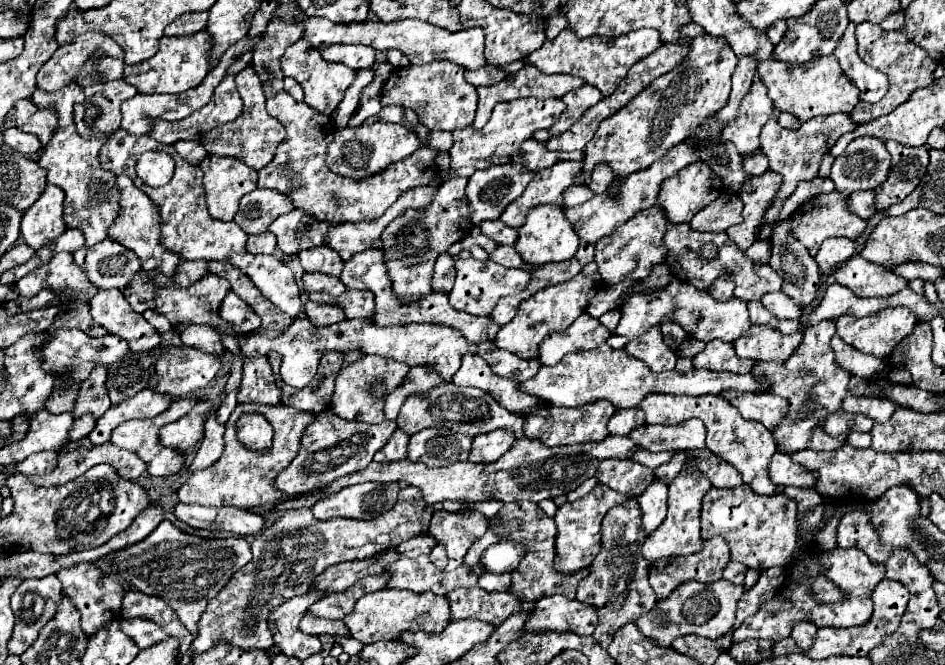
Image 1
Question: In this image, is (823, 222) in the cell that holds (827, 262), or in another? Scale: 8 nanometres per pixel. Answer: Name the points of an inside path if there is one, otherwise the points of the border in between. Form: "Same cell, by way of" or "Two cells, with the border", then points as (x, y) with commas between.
Two cells, with the border (814, 258), (816, 256), (816, 253), (818, 253), (818, 251), (820, 250), (820, 245), (826, 239), (836, 237), (847, 237), (848, 239), (855, 240)

